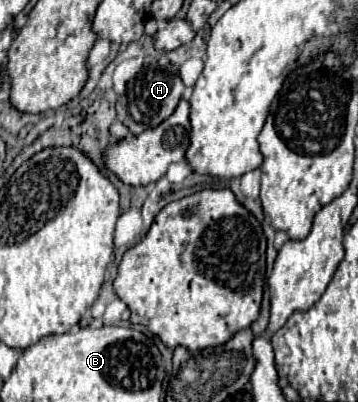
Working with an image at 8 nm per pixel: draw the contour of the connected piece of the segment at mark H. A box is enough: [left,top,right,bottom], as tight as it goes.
[117,61,185,135]

